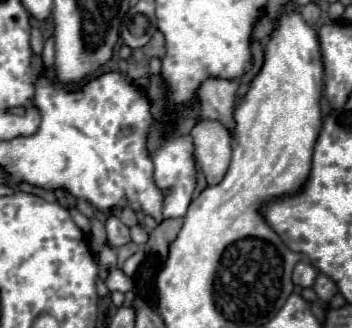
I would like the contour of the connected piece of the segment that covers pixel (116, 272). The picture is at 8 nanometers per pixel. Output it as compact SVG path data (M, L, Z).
M111 267L109 269L109 275L105 279L109 291L121 291L121 293L127 293L133 289L133 279L129 275L123 273L123 269L119 267Z

